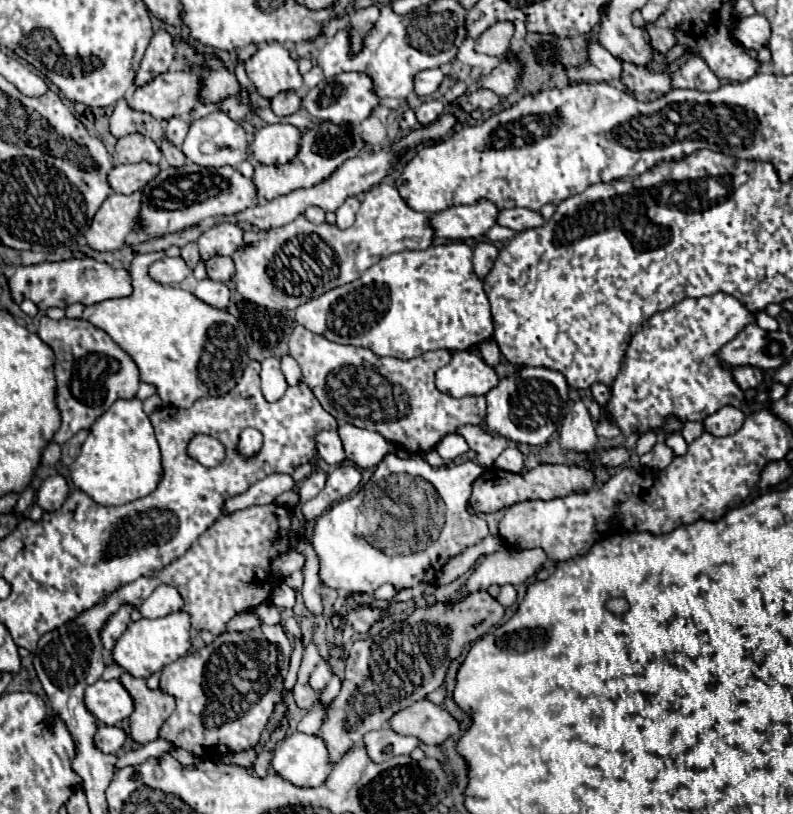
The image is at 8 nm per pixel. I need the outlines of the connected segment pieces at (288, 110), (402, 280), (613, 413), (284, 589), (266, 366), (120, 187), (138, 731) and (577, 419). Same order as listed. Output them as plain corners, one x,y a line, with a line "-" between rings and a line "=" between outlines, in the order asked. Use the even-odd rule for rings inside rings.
288,90
288,92
282,92
278,96
272,98
272,112
276,116
290,116
290,114
296,114
301,112
306,115
309,119
317,122
308,112
302,107
302,94
298,90
=
452,242
452,244
442,244
442,246
430,246
428,250
424,252
412,252
412,250
406,250
406,252
398,252
398,254
392,254
388,258
384,258
382,262
374,264
370,270
366,270
358,280
350,282
350,284
344,284
344,286
338,286
334,290
328,290
324,292
322,296
318,298
312,298
304,304
300,304
296,308
296,322
300,326
304,326
306,330
314,332
314,334
320,334
332,342
338,342
338,344
352,344
352,346
364,346
364,348
370,348
374,354
378,356
394,356
394,358
400,358
400,360
410,360
410,358
416,358
424,352
430,352
430,350
450,350
450,352
456,352
456,350
468,350
484,340
490,340
492,338
492,314
490,314
490,304
488,304
488,298
482,290
482,280
478,280
478,276
474,274
472,270
472,250
470,246
466,246
464,242
=
724,292
702,298
684,298
672,308
654,314
630,340
622,368
614,384
610,386
610,400
602,408
602,418
610,418
612,422
616,422
624,436
630,436
638,430
646,432
662,428
668,416
676,416
680,422
704,422
724,406
740,408
740,404
744,402
744,392
736,384
732,372
722,366
718,352
750,322
756,322
754,314
746,310
746,306
742,306
734,296
=
280,582
280,584
272,590
270,600
272,600
278,608
292,610
292,606
294,606
294,602
296,602
296,594
294,594
294,590
292,590
286,582
=
266,358
262,362
262,372
260,372
260,378
262,378
262,394
268,402
272,400
280,400
284,396
284,388
286,388
286,378
280,370
280,360
278,358
=
146,160
138,164
114,166
114,170
110,172
110,186
114,188
114,192
132,194
142,190
150,180
154,180
160,170
162,168
158,164
150,164
=
122,672
120,682
134,702
134,712
128,718
132,740
138,744
158,740
162,724
174,712
174,698
162,694
162,690
148,690
144,678
134,678
126,672
=
576,400
572,410
566,414
560,430
560,444
564,450
574,454
580,454
582,450
594,450
598,444
592,418
582,400

